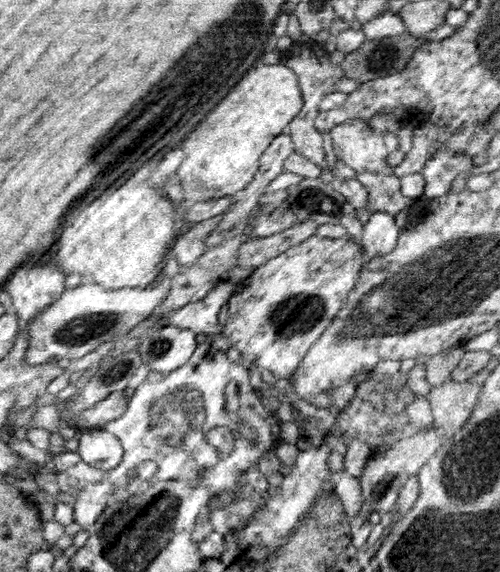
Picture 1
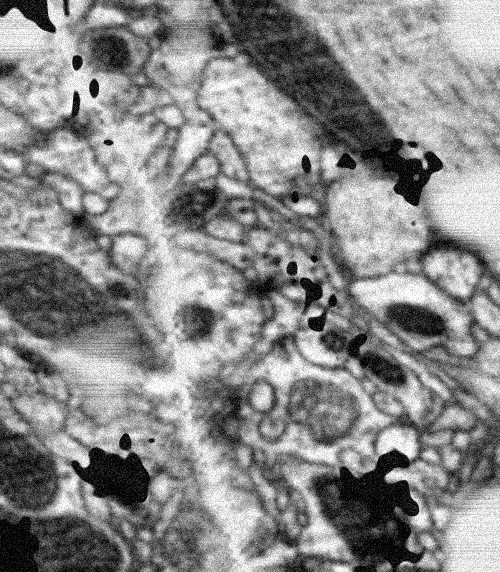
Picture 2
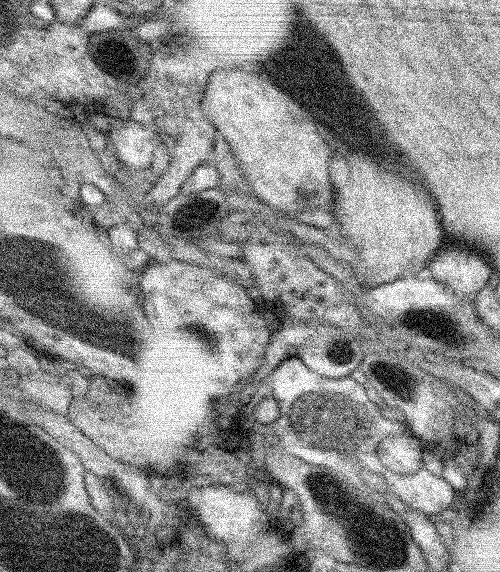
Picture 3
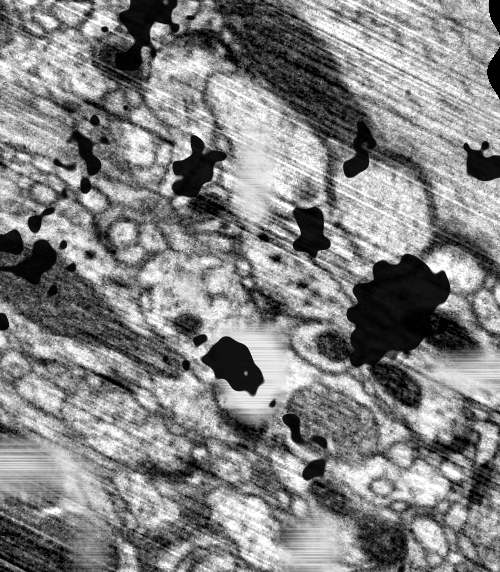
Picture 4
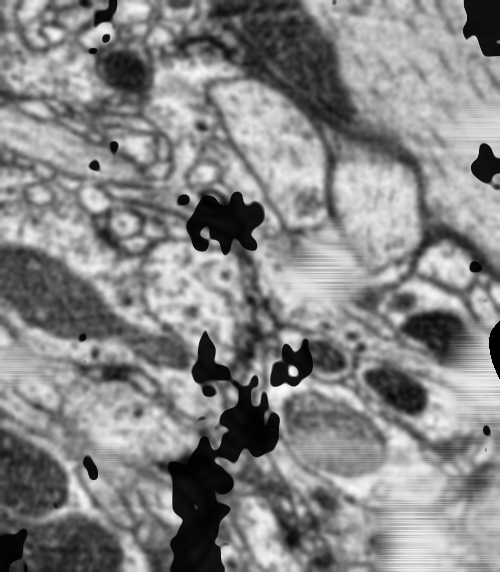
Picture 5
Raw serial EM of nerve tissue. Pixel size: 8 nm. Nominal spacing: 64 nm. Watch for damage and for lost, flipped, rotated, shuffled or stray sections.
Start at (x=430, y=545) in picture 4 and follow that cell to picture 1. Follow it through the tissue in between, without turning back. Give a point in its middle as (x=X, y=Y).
(x=92, y=498)

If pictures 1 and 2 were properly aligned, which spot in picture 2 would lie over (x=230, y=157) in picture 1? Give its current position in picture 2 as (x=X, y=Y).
(x=274, y=152)

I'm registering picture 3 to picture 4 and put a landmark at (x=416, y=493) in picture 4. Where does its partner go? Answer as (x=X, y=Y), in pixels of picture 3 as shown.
(x=416, y=497)

